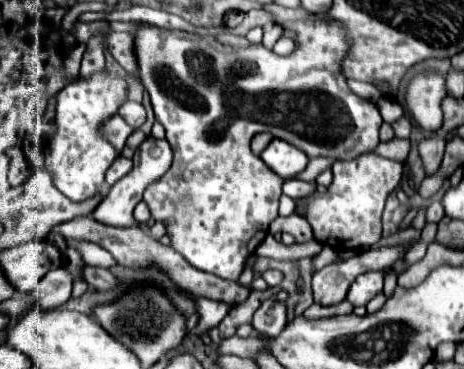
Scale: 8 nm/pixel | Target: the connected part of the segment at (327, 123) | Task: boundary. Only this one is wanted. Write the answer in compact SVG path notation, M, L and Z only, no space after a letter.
M326 18L326 20L296 20L296 22L290 20L290 22L284 22L282 26L284 26L284 30L296 30L296 50L288 56L278 56L272 50L264 48L262 44L250 44L246 48L238 48L238 46L222 44L214 36L198 36L198 34L184 32L184 30L166 30L166 28L158 28L154 24L140 24L138 30L134 32L134 56L138 62L140 82L146 86L146 90L150 94L156 120L164 126L166 140L170 142L172 152L174 152L174 160L172 160L170 170L144 190L144 202L148 204L154 222L166 222L166 234L170 236L170 244L178 254L182 254L194 268L202 270L202 272L210 272L210 274L220 276L224 280L238 280L238 276L244 270L246 260L254 254L258 244L266 238L266 232L268 232L266 228L270 226L272 220L278 218L278 202L282 196L284 180L270 170L261 158L251 151L250 143L254 134L272 132L274 136L280 136L280 138L298 138L298 148L314 148L314 156L334 156L338 160L352 160L364 152L370 152L380 142L378 128L382 124L382 116L377 105L356 96L348 88L346 76L342 72L342 62L350 50L350 38L348 38L346 26L340 20L330 20L330 18Z

